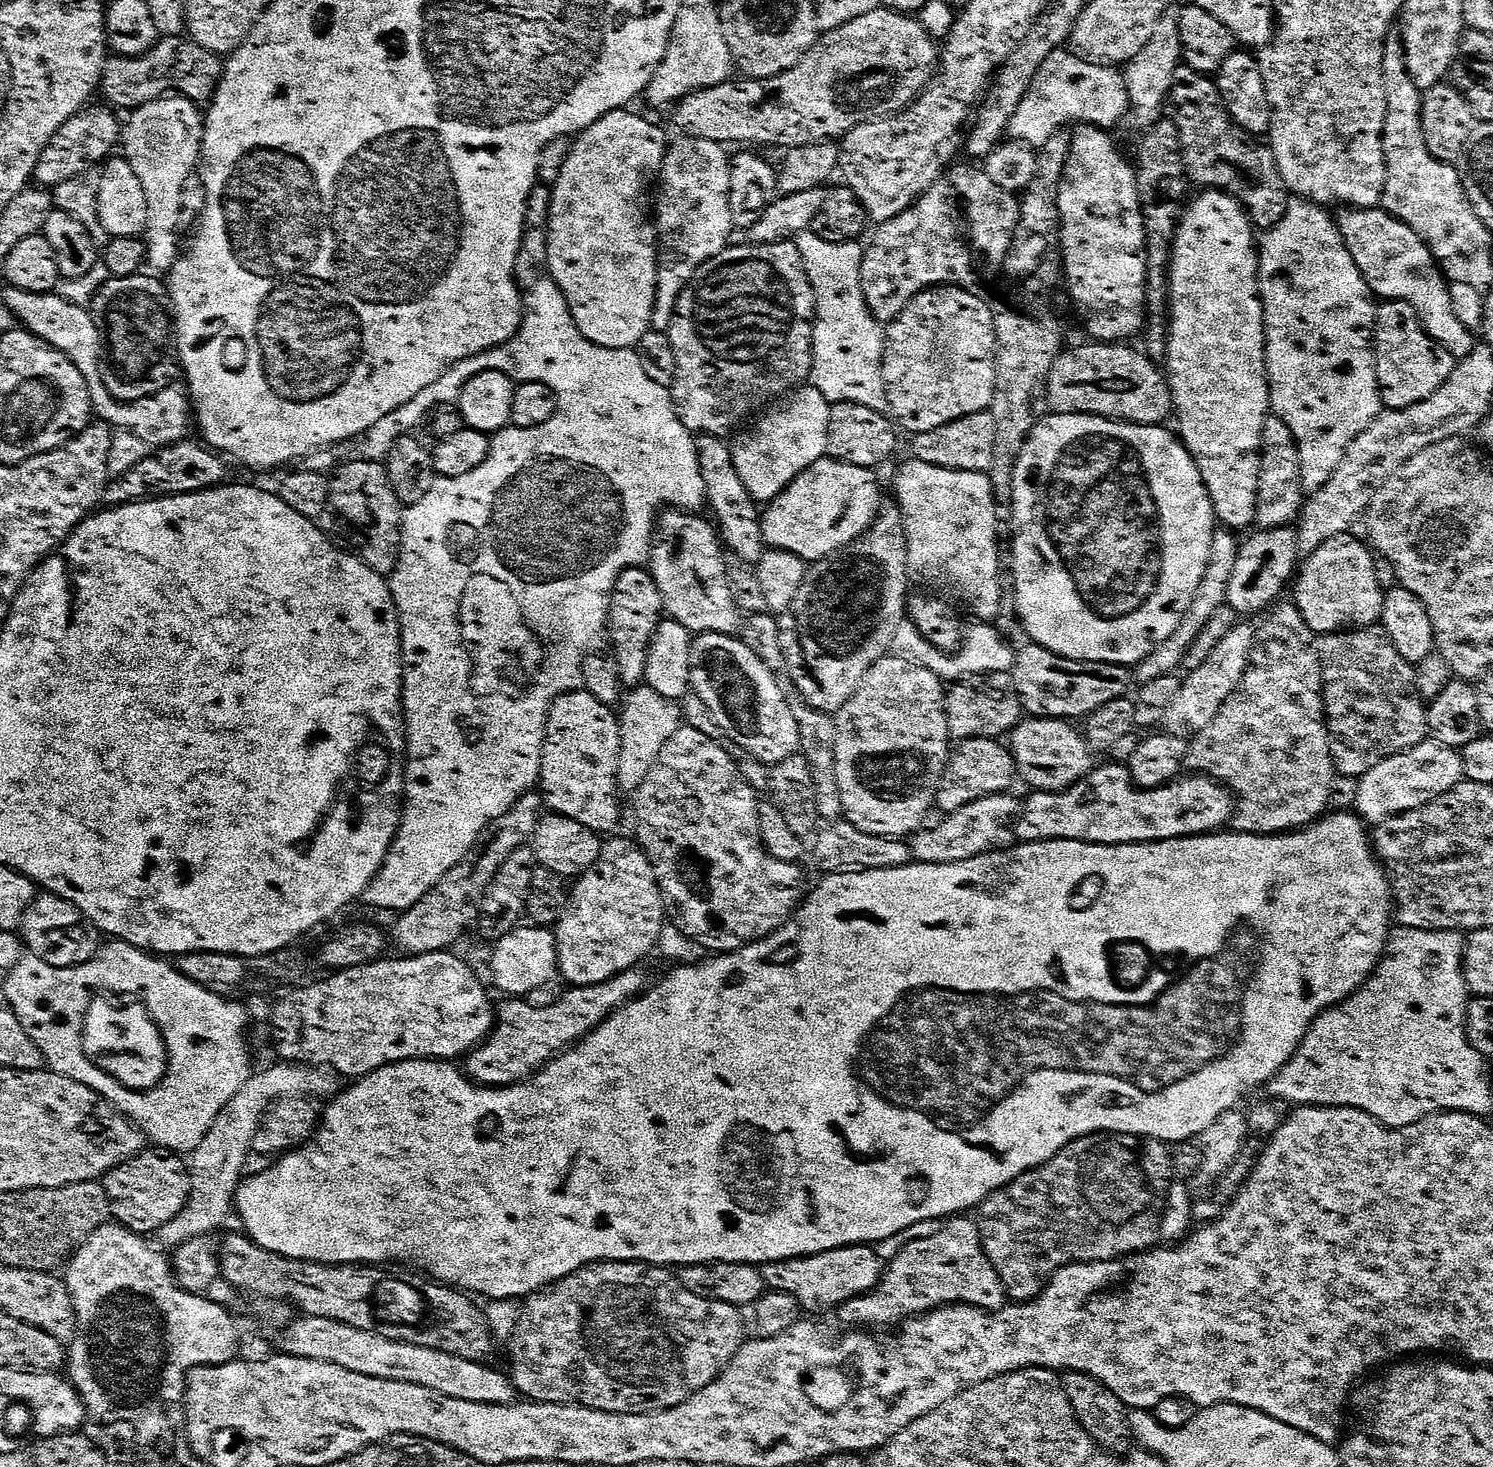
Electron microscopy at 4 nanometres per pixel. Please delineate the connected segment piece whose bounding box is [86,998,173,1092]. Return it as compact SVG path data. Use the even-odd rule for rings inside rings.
M94 998L94 1014L88 1016L86 1024L86 1044L90 1050L90 1062L94 1060L96 1064L100 1064L110 1076L116 1076L116 1080L128 1080L124 1088L140 1088L140 1092L148 1092L148 1056L156 1056L156 1072L160 1072L160 1076L156 1076L156 1080L160 1080L156 1088L164 1088L164 1080L172 1076L173 1043L169 1041L167 1034L163 1033L162 1026L155 1024L153 1028L140 1028L140 1024L152 1021L148 1014L126 1014L125 1010L119 1014L128 1024L116 1024L116 1028L112 1028L113 1012L112 1006ZM152 1032L156 1032L156 1040L152 1040ZM132 1048L136 1048L136 1052L132 1052ZM132 1076L136 1076L140 1084L132 1084Z

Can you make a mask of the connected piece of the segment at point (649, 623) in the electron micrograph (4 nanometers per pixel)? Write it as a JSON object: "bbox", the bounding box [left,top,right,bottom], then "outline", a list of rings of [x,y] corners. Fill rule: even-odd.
{"bbox":[610,567,665,690],"outline":[[[639,567],[629,569],[620,576],[620,581],[616,585],[616,591],[612,597],[610,609],[610,633],[612,632],[612,644],[616,660],[620,663],[620,673],[625,685],[629,689],[635,690],[641,687],[645,679],[645,672],[648,666],[648,649],[652,647],[653,640],[656,639],[656,627],[665,615],[662,594],[658,586],[652,580],[651,575]]]}

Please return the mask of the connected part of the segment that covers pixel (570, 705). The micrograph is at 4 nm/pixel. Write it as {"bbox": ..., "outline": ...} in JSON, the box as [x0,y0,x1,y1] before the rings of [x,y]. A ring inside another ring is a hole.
{"bbox":[538,690,621,834],"outline":[[[583,690],[570,692],[552,705],[538,781],[549,813],[570,818],[597,834],[619,826],[621,731],[617,713]]]}

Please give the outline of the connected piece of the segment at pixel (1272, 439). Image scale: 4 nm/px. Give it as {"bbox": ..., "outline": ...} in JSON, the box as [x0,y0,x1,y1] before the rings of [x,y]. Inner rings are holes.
{"bbox":[1256,418,1306,530],"outline":[[[1275,418],[1264,425],[1264,442],[1260,460],[1260,497],[1256,503],[1256,524],[1264,530],[1288,530],[1301,519],[1306,493],[1302,482],[1300,451],[1290,426]]]}

